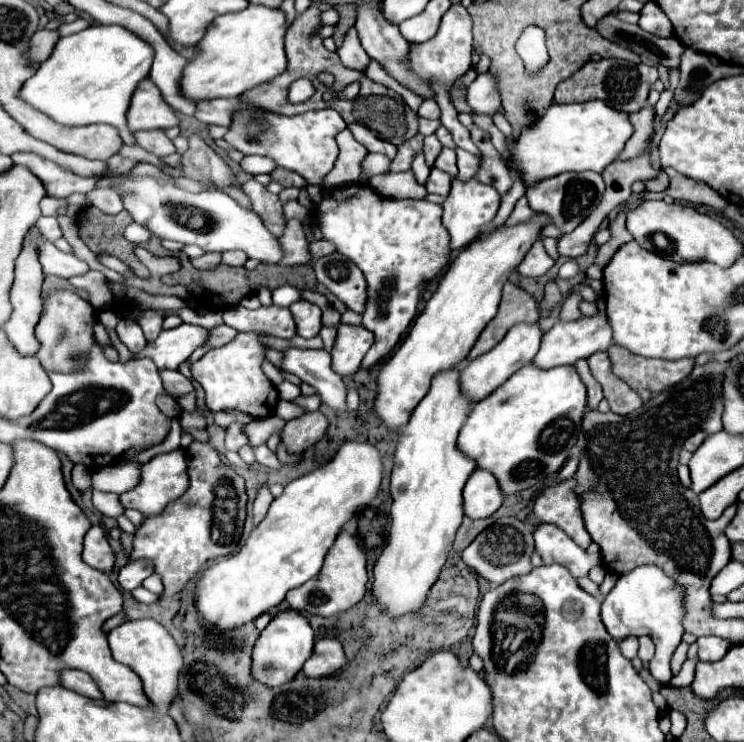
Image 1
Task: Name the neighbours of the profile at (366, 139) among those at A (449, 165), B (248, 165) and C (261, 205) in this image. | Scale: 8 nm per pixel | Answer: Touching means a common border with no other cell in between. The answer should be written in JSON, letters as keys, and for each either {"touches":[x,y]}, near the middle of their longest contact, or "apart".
{"A":"apart","B":"apart","C":"apart"}

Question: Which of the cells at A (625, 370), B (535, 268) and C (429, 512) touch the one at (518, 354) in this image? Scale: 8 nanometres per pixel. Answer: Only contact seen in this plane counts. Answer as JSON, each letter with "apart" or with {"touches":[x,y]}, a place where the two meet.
{"A":"apart","B":"apart","C":{"touches":[460,387]}}

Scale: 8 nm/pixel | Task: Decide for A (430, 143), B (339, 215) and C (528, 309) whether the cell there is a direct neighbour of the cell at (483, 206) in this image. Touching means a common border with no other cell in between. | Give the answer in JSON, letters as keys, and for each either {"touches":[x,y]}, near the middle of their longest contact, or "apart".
{"A":"apart","B":{"touches":[446,229]},"C":"apart"}

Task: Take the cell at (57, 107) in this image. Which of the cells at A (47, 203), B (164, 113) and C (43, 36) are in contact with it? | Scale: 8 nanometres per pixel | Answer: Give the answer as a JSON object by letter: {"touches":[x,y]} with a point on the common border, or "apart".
{"A":"apart","B":{"touches":[130,104]},"C":{"touches":[52,50]}}

